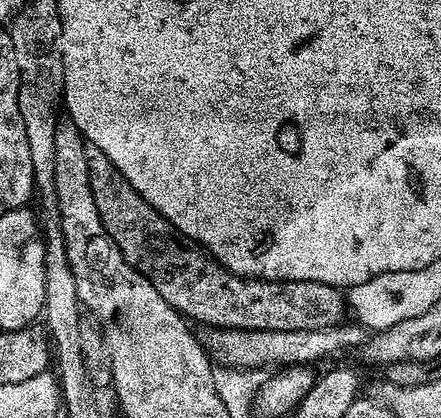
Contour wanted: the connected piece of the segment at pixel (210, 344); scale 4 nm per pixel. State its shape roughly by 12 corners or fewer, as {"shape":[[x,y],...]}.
{"shape":[[349,324],[321,330],[203,331],[224,368],[305,366],[363,347]]}

